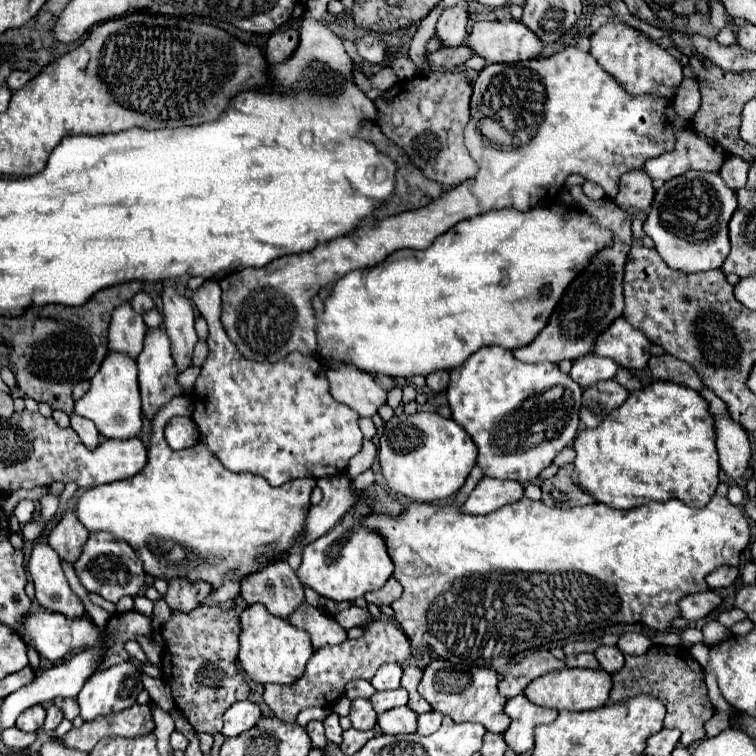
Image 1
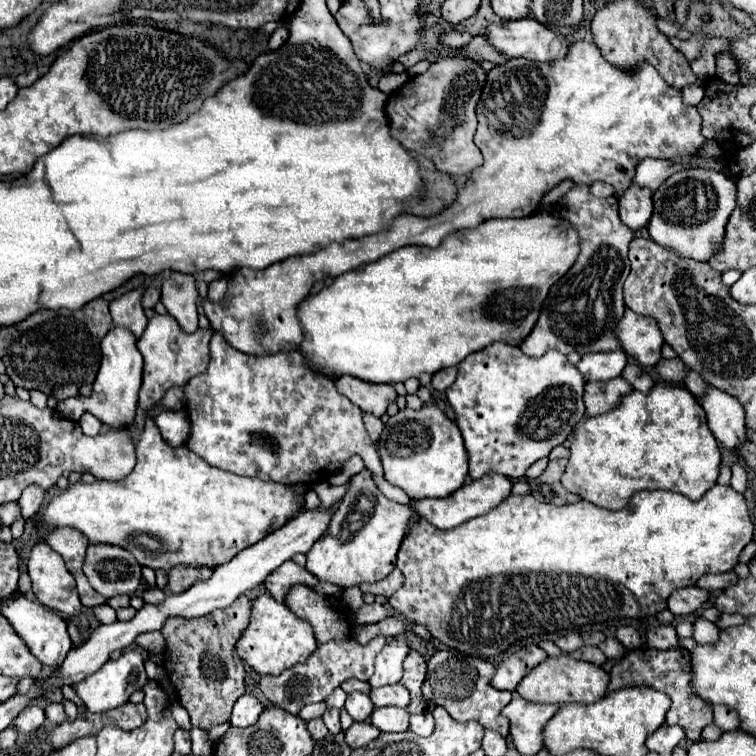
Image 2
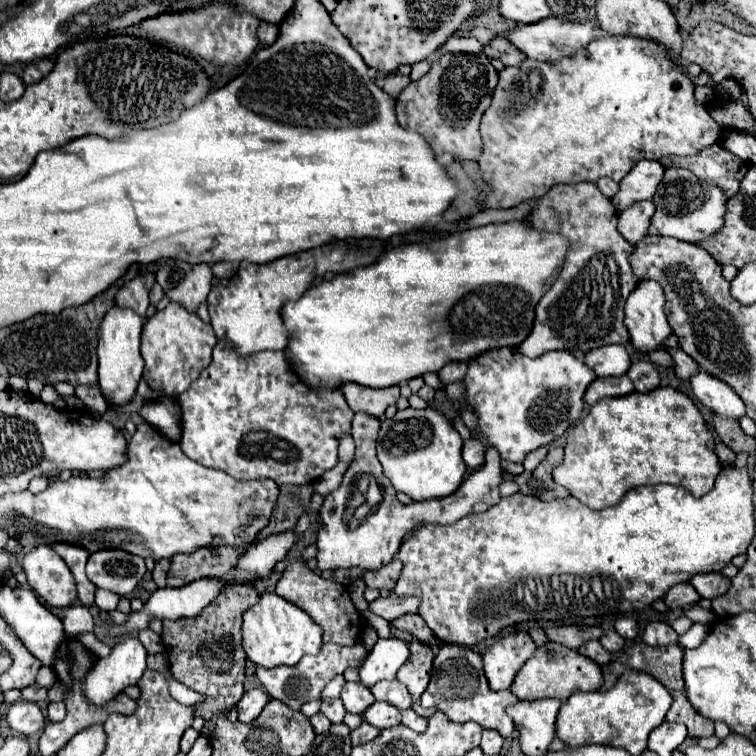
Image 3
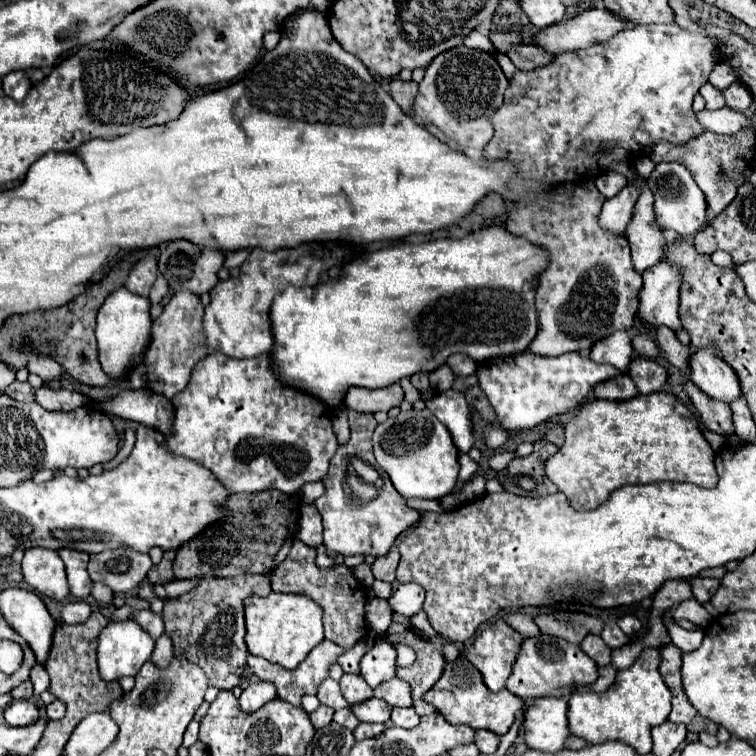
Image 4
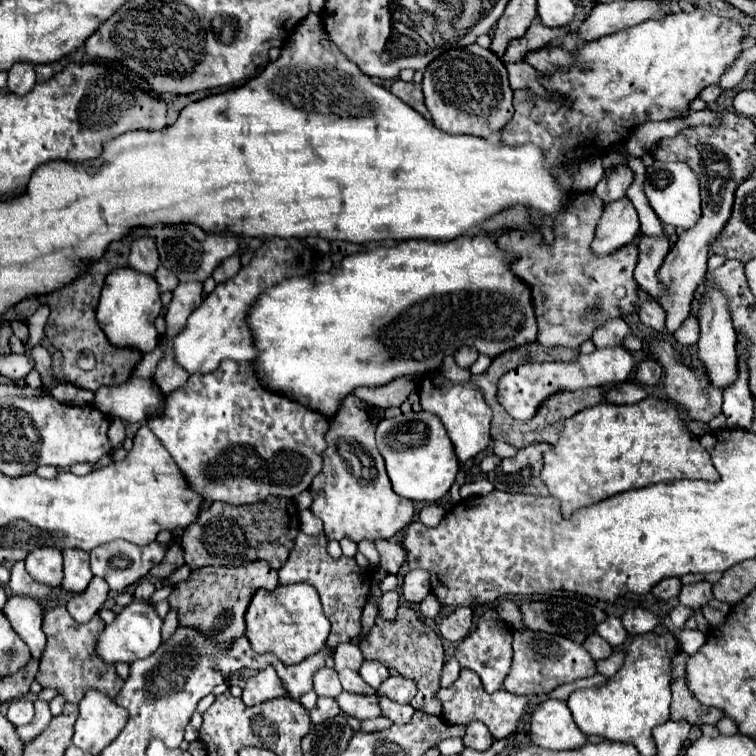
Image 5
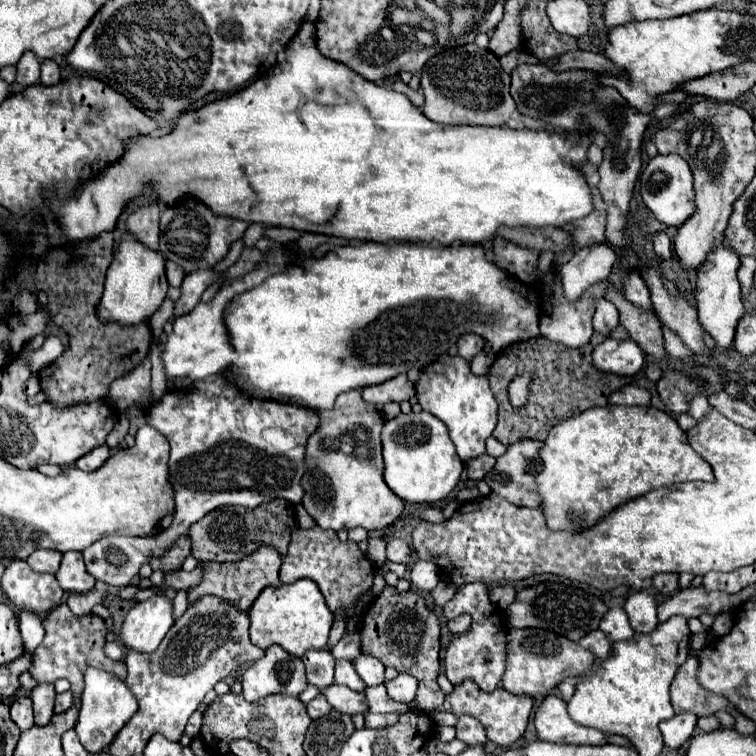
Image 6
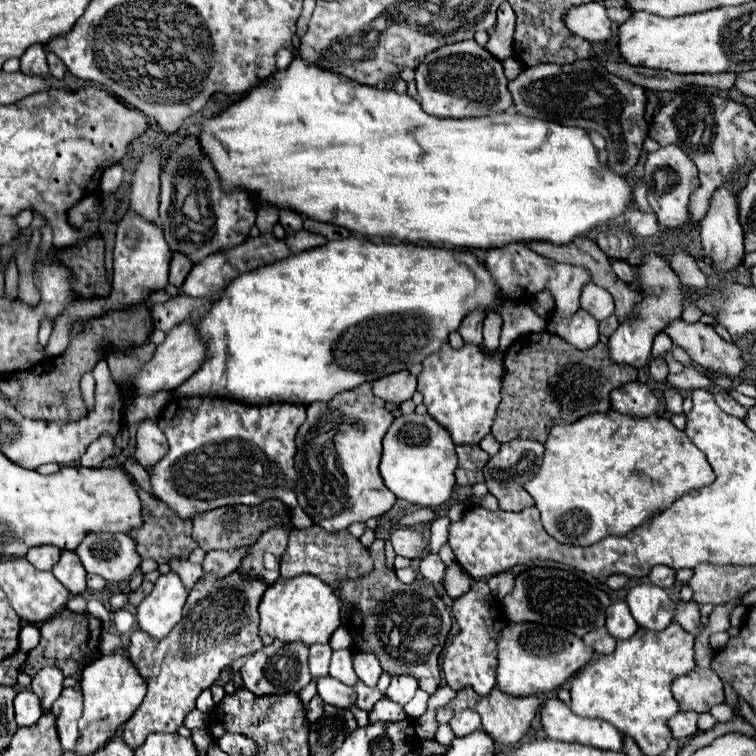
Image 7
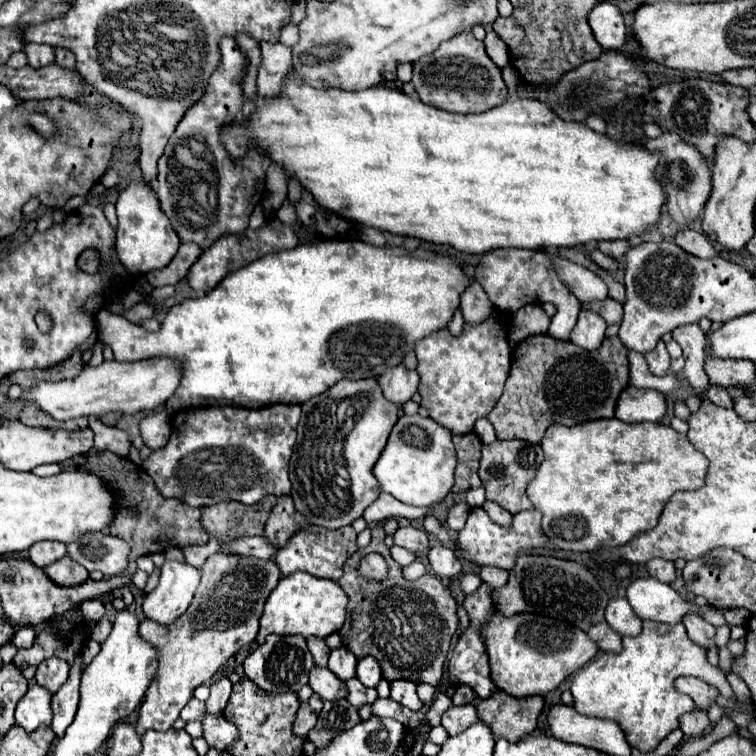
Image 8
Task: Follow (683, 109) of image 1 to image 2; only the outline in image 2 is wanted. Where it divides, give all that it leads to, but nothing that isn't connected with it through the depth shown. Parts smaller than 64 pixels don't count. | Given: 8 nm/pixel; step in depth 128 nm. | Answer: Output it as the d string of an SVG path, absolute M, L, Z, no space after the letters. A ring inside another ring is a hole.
M688 84L688 86L684 86L682 88L682 98L684 98L684 102L688 104L688 106L696 106L702 98L704 98L704 88L702 88L702 84Z

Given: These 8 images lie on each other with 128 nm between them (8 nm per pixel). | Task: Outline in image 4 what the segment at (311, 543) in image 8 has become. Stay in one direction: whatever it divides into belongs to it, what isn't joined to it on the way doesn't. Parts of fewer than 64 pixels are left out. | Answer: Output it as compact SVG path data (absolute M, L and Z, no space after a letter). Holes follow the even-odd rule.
M300 540L294 542L288 558L272 572L272 590L284 592L284 594L304 594L312 598L322 608L322 622L324 622L324 636L326 640L340 644L342 648L352 648L358 640L362 640L366 630L366 618L364 618L364 604L366 594L354 594L352 590L352 570L344 564L338 564L330 570L322 570L316 566L316 550L302 544Z

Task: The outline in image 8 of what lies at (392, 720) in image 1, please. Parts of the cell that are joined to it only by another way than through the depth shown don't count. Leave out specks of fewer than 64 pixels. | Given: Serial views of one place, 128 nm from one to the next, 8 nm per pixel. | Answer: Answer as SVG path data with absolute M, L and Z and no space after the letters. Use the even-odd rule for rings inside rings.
M312 668L310 672L310 686L322 700L342 700L348 696L346 684L338 676L334 676L328 668Z

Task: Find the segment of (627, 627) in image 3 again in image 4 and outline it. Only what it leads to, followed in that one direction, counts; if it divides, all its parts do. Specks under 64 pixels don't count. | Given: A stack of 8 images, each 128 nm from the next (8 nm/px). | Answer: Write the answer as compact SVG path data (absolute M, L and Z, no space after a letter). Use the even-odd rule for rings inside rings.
M628 614L628 616L622 616L620 620L618 620L618 626L622 628L622 632L626 634L626 636L634 636L640 628L642 628L642 624L640 624L640 620L636 618L636 616L632 616L632 614Z

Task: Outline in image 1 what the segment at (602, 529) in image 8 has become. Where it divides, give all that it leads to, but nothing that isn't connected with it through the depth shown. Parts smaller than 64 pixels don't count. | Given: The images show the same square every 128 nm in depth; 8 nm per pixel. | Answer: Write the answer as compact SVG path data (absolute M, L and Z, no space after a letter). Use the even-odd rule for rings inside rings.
M652 382L650 386L646 386L646 392L644 390L638 390L638 392L632 392L628 400L636 400L636 406L630 402L628 406L622 406L616 414L612 416L606 416L604 422L598 426L598 428L586 428L582 430L576 440L574 440L574 450L576 450L576 460L574 460L574 472L572 472L572 480L574 484L580 484L588 494L592 494L598 502L604 502L606 506L612 506L612 508L618 508L618 510L630 510L630 508L638 508L638 506L644 506L648 504L650 500L656 500L656 502L666 502L666 500L680 500L688 506L694 506L694 508L704 508L710 498L714 496L716 492L716 486L720 482L718 474L720 474L720 466L718 466L718 452L716 452L716 428L714 428L714 418L712 414L708 412L708 402L692 388L686 388L686 386L676 386L672 382Z

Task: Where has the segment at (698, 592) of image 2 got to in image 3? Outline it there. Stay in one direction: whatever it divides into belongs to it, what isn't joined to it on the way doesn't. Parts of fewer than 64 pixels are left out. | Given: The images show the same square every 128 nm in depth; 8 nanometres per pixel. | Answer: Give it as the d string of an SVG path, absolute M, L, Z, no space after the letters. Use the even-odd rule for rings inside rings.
M684 582L684 584L676 584L668 590L666 598L664 598L666 606L668 608L686 608L686 606L692 606L692 604L698 604L700 602L700 594L692 588L692 584Z

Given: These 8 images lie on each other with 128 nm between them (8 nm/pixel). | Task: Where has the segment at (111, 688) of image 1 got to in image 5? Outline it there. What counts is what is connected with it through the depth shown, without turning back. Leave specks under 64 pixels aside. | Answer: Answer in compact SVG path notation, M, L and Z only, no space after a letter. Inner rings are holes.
M132 602L130 606L126 606L112 624L108 624L96 640L96 654L102 662L106 664L118 664L118 662L126 662L132 664L138 658L148 658L152 652L158 650L160 646L160 628L162 628L162 620L158 618L158 614L154 612L152 604L148 602Z

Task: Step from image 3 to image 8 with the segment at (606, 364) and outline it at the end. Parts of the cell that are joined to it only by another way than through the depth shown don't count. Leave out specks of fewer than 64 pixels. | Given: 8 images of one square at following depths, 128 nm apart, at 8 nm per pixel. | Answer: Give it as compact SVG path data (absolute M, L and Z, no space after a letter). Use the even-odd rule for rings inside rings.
M552 256L556 270L560 274L560 278L564 280L564 284L572 290L572 294L582 302L594 302L594 300L606 300L608 298L608 290L606 284L588 268L578 266L570 260Z

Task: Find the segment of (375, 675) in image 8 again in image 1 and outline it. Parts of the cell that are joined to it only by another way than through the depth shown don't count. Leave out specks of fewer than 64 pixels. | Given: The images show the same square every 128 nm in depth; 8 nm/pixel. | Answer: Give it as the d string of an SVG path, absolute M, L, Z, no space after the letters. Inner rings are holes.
M384 664L372 678L372 686L376 690L396 690L400 688L400 678L402 678L402 666L400 664Z

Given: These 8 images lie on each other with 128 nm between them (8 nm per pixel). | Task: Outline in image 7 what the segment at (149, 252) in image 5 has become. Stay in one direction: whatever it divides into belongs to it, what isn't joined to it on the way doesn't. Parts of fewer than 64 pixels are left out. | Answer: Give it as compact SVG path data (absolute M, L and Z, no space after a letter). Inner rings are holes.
M148 152L132 180L130 208L144 220L158 224L158 196L160 196L160 154Z

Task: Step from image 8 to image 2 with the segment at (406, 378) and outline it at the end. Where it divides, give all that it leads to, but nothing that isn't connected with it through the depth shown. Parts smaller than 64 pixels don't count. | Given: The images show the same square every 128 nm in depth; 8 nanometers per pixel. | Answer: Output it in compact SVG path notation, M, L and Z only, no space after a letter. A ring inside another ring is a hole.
M348 374L338 376L334 384L336 390L346 396L352 404L356 404L362 412L374 416L382 416L386 412L386 406L396 400L396 390L392 384L372 384Z

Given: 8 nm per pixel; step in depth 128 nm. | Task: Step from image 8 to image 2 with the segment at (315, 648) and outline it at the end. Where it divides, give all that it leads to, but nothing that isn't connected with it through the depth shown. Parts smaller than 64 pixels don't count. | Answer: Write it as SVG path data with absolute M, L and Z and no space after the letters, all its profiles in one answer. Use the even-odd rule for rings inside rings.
M328 708L328 710L324 712L322 720L324 720L326 728L328 728L332 734L342 732L342 728L340 728L340 710L336 710L336 708Z

